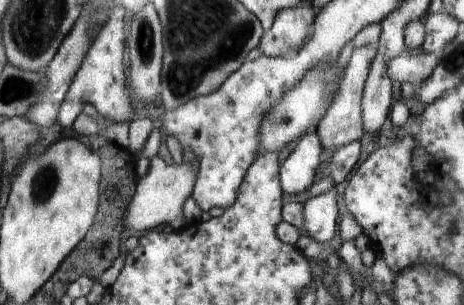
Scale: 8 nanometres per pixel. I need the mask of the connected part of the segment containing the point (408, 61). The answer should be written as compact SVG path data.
M408 52L388 62L388 78L402 84L411 84L414 91L420 90L422 84L433 75L434 68L442 56L435 53L422 53L411 56Z

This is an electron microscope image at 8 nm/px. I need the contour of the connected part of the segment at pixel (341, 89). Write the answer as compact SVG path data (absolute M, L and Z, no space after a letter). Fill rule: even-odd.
M366 44L353 50L350 61L343 70L343 77L340 80L340 84L338 84L336 94L334 94L334 100L332 100L329 110L322 116L322 120L318 122L318 126L316 126L315 131L321 137L322 143L322 163L325 164L324 168L317 170L317 172L321 172L320 180L324 180L330 174L330 162L334 158L334 152L338 148L342 148L344 144L359 141L364 134L362 124L362 95L368 72L370 72L370 64L372 64L372 60L376 56L376 50L376 44Z

